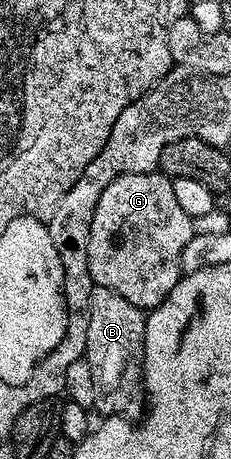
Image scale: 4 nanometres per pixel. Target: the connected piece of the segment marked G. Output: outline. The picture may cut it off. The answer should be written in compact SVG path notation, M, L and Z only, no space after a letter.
M160 170L145 172L144 174L123 172L121 176L115 178L106 187L104 194L100 194L100 198L98 199L98 205L94 211L92 226L88 234L88 270L92 274L97 287L107 288L124 298L128 298L128 302L132 302L132 306L136 306L137 308L143 310L155 308L156 306L160 306L160 302L164 302L164 298L178 285L179 280L182 279L184 273L182 263L180 262L180 254L184 254L184 246L188 246L188 242L194 237L194 234L194 217L187 214L184 206L180 206L180 202L176 202L176 190L174 189L174 180L171 177L166 176Z

